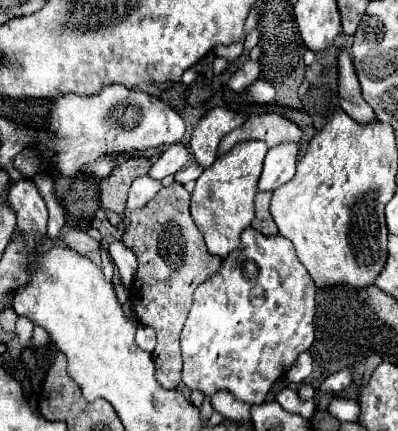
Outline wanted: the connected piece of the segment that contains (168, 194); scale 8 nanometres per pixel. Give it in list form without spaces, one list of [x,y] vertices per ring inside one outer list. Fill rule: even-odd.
[[[180,183],[162,187],[154,199],[130,215],[130,223],[122,235],[122,243],[138,259],[138,273],[130,285],[132,311],[142,325],[156,329],[158,337],[152,357],[156,363],[156,379],[164,389],[176,389],[180,385],[180,331],[192,305],[192,293],[222,265],[220,257],[208,253],[188,207],[190,193]]]

